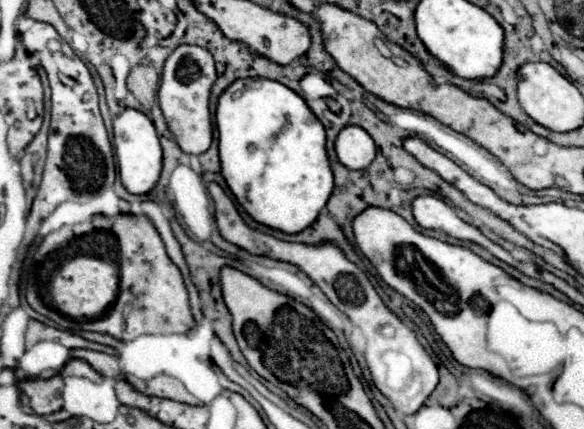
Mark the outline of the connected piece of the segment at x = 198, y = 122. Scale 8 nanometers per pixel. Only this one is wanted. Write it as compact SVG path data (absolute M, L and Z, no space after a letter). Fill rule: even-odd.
M180 45L168 55L164 63L158 101L160 101L160 109L164 113L170 133L174 135L176 143L180 145L184 153L200 155L212 143L212 121L210 121L208 99L210 99L210 89L214 81L216 81L214 57L204 47Z

